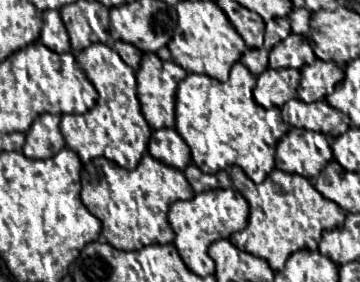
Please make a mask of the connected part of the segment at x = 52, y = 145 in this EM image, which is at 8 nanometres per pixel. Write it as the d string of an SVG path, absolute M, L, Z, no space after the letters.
M42 114L34 120L32 128L26 132L24 154L28 158L52 158L64 148L64 138L60 134L60 116Z

